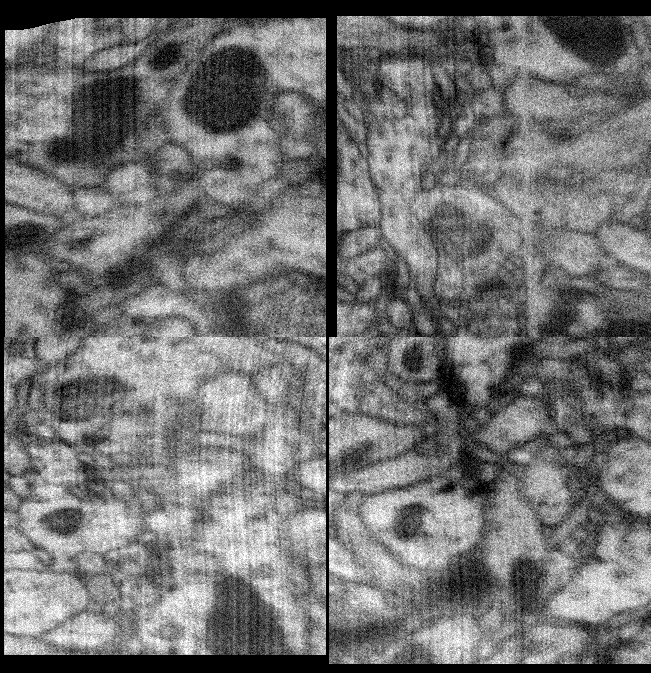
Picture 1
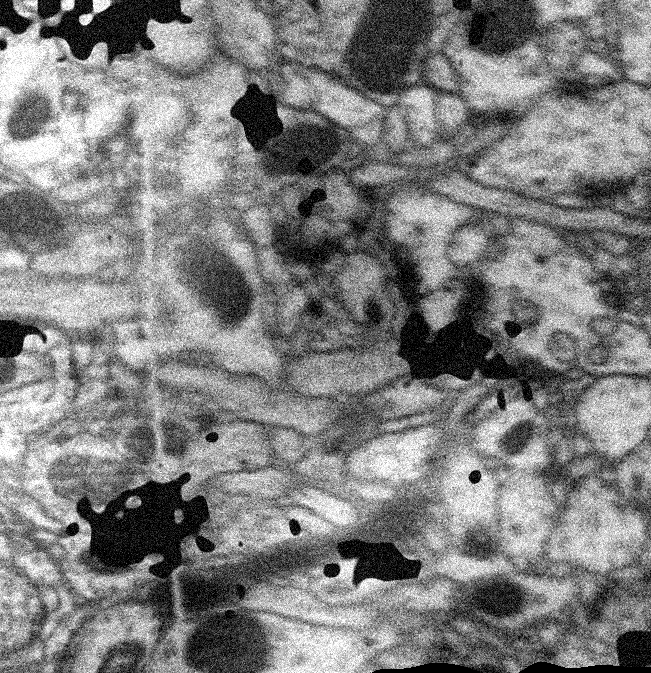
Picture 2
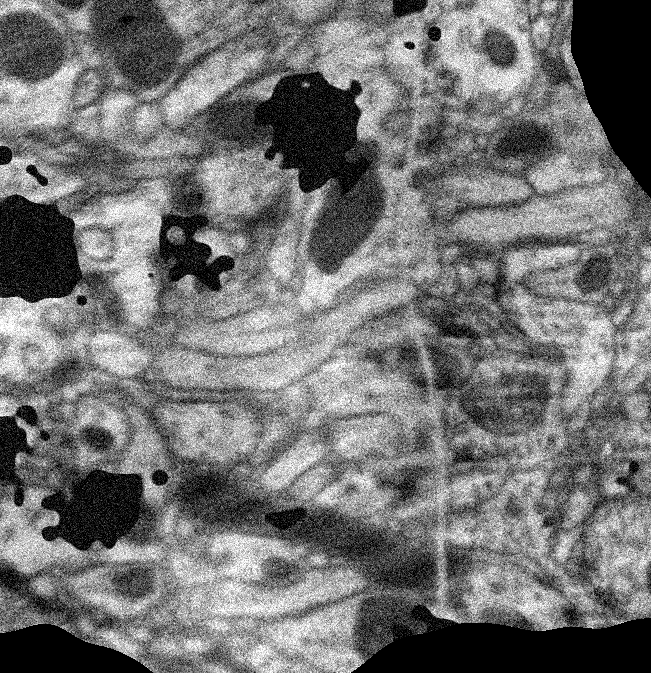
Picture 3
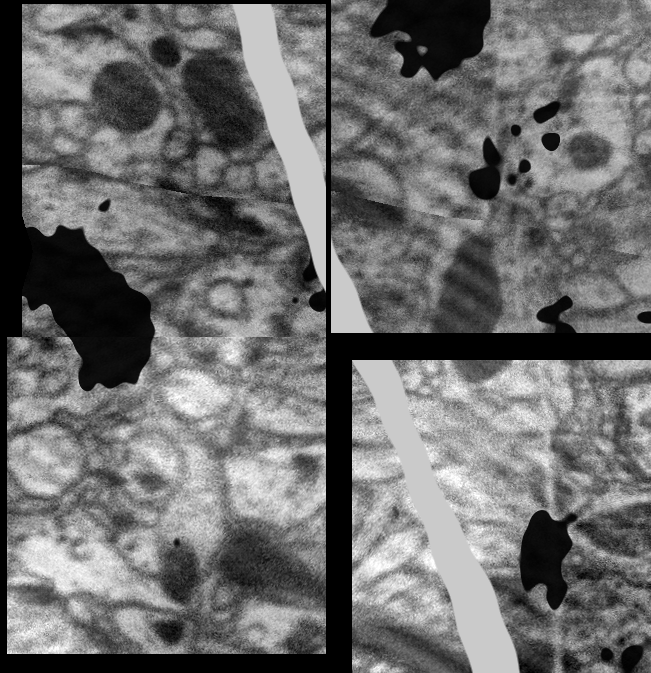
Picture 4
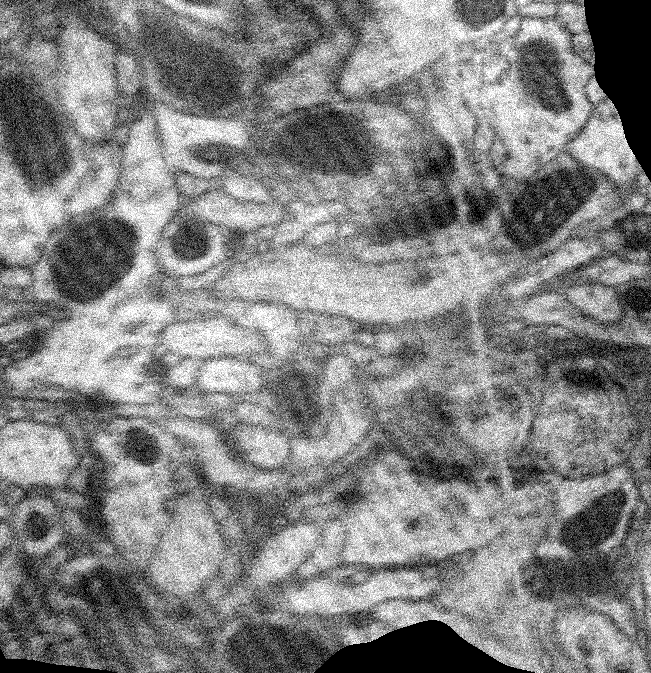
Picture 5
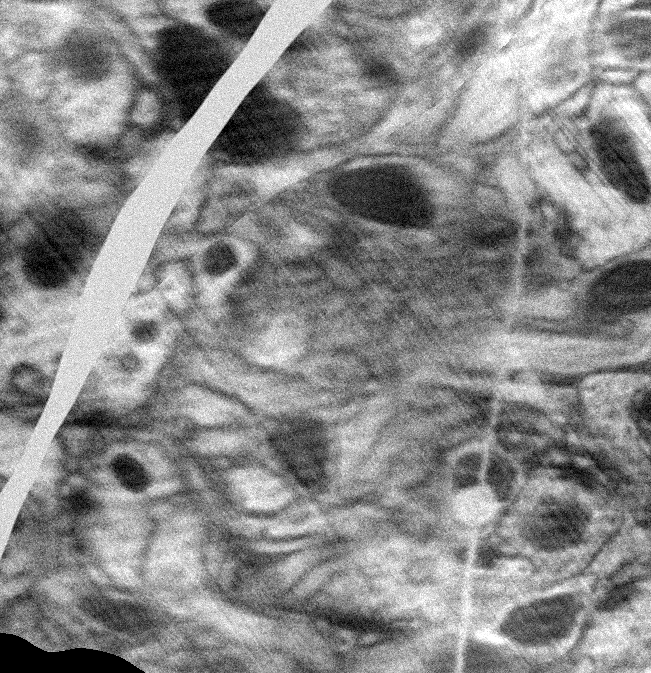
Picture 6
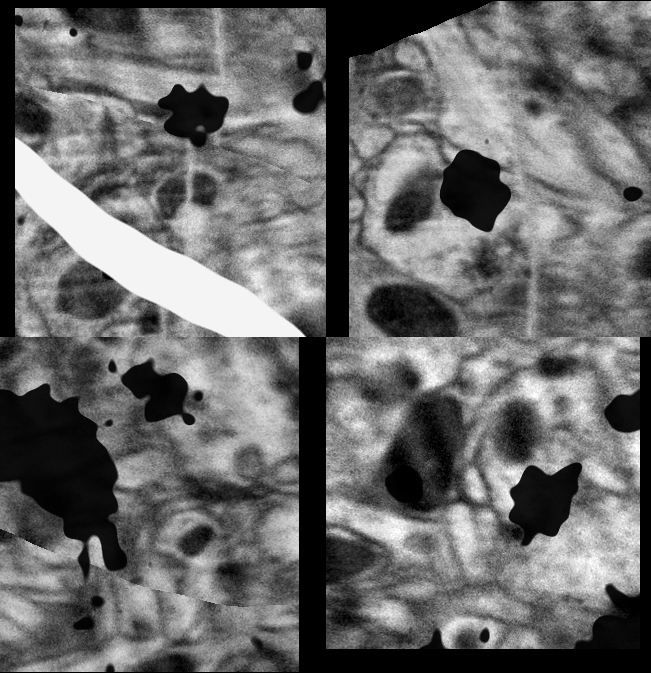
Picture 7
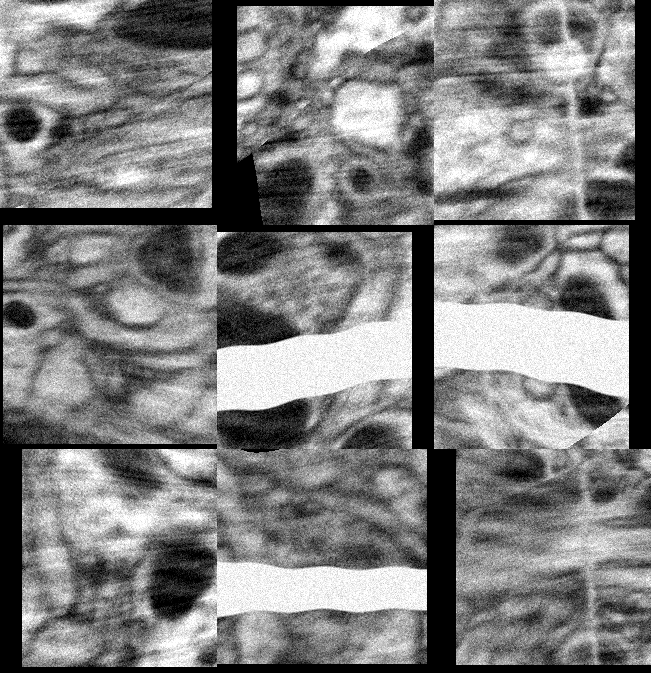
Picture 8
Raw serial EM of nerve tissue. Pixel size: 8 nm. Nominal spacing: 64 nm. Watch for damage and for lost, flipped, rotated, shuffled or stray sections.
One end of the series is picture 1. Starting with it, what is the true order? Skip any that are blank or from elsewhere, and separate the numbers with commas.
1, 4, 3, 2, 7, 6, 8, 5

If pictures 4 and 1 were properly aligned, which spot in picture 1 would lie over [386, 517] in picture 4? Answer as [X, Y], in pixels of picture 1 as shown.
[344, 527]

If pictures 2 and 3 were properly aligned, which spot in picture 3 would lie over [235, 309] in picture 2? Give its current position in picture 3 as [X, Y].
[325, 255]

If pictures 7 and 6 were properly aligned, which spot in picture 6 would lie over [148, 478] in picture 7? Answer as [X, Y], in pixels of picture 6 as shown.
[183, 410]

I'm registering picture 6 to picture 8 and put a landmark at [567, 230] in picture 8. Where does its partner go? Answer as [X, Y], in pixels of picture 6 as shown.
[604, 63]

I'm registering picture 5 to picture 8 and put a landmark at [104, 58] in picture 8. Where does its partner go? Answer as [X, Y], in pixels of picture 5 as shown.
[262, 176]

